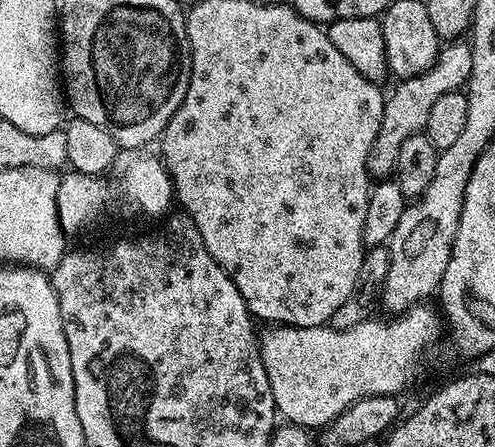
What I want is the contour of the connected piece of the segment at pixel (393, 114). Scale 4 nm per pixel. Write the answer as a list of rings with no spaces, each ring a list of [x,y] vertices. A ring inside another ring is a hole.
[[[459,39],[443,44],[438,50],[436,63],[415,77],[397,82],[391,93],[385,94],[384,115],[380,119],[380,131],[376,137],[374,150],[370,153],[369,171],[371,178],[386,179],[395,172],[400,149],[410,136],[421,134],[428,123],[428,115],[440,95],[459,92],[465,86],[472,71],[472,51],[465,40]]]

